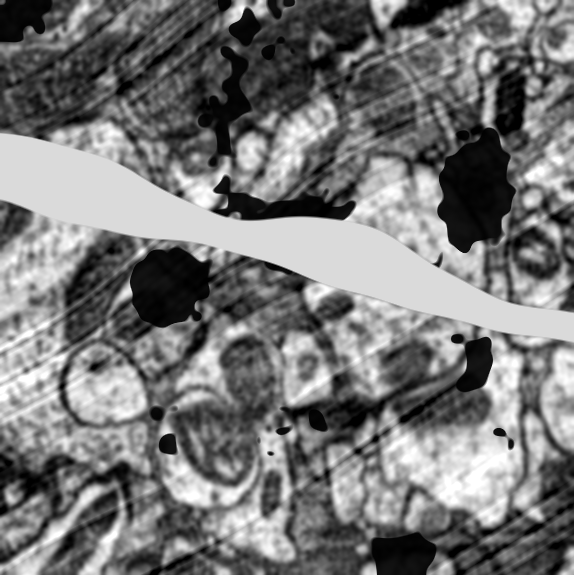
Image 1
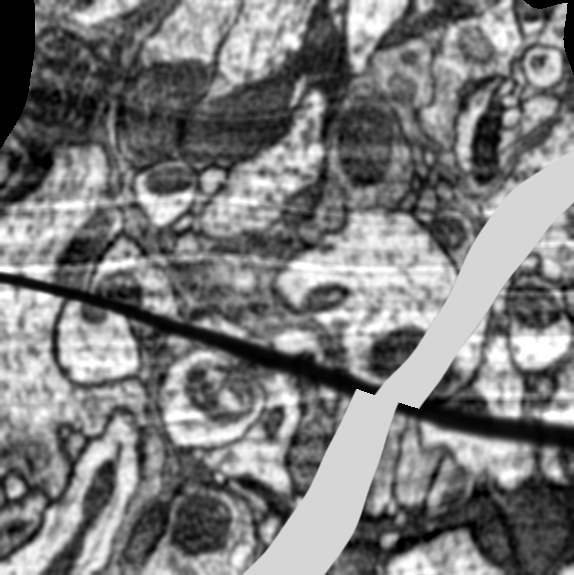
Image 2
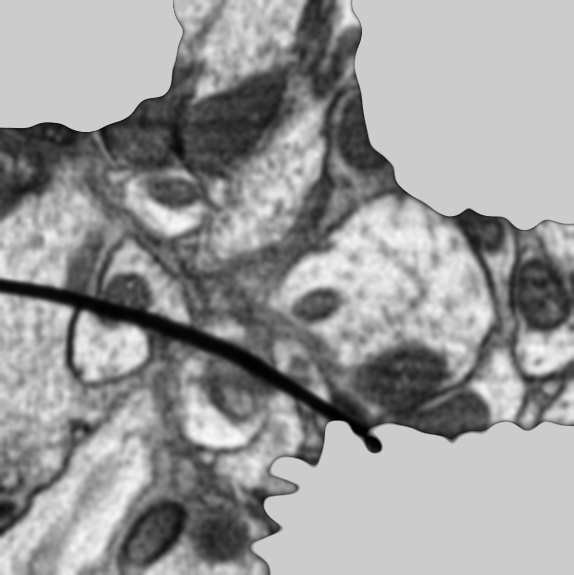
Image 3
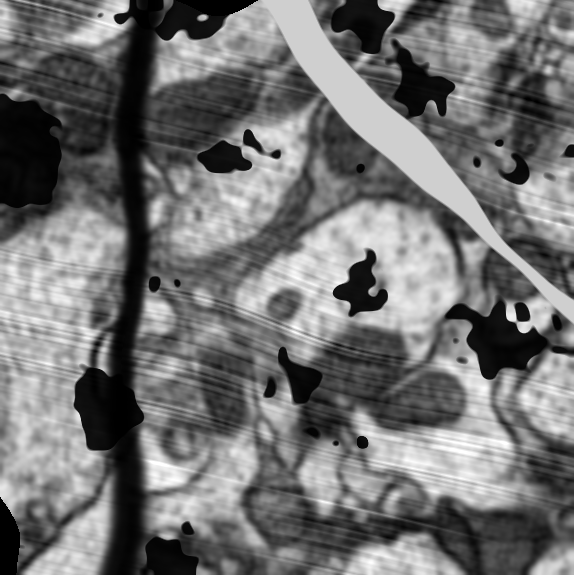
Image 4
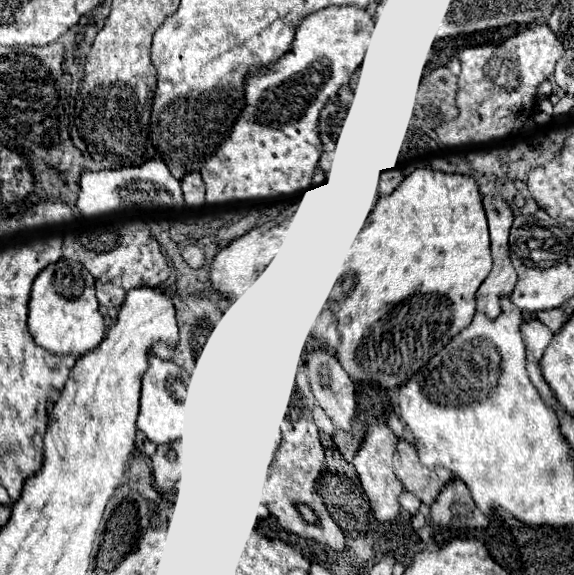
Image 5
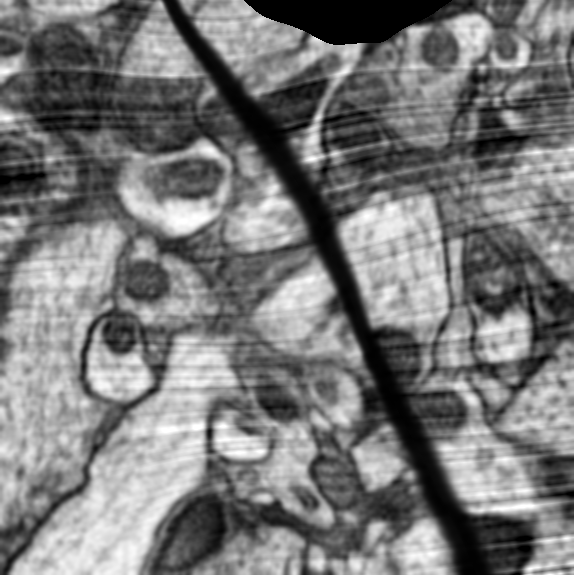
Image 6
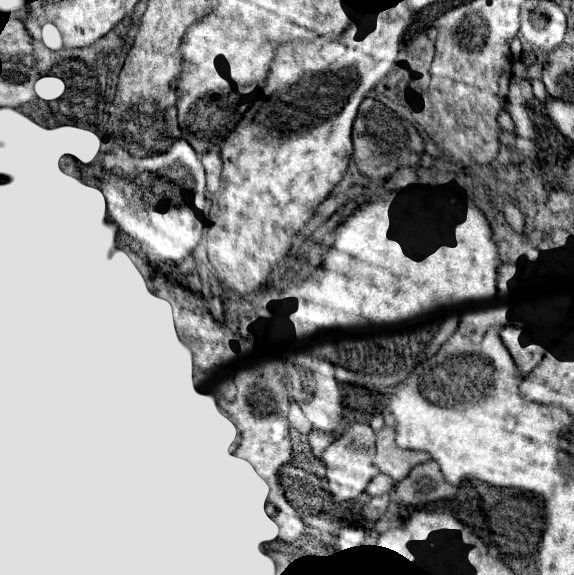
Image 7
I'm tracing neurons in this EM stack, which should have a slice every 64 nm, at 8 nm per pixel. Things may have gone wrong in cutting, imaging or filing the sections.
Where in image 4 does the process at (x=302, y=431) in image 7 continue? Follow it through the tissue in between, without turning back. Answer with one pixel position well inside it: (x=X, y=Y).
(x=266, y=435)

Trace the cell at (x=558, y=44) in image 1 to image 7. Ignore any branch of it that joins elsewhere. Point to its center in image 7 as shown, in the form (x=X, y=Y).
(x=544, y=24)

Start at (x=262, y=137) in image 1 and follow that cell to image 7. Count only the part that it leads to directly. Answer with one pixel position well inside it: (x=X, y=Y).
(x=210, y=159)

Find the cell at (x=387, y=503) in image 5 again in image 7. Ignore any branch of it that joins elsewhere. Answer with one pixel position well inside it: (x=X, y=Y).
(x=350, y=464)

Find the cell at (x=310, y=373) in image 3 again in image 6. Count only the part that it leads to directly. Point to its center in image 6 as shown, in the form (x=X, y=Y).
(x=336, y=396)

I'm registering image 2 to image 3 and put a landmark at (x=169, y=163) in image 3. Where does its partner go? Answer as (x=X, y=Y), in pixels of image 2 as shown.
(x=167, y=152)

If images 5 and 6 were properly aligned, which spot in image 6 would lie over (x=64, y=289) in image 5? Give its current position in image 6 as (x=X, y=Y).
(x=117, y=339)

